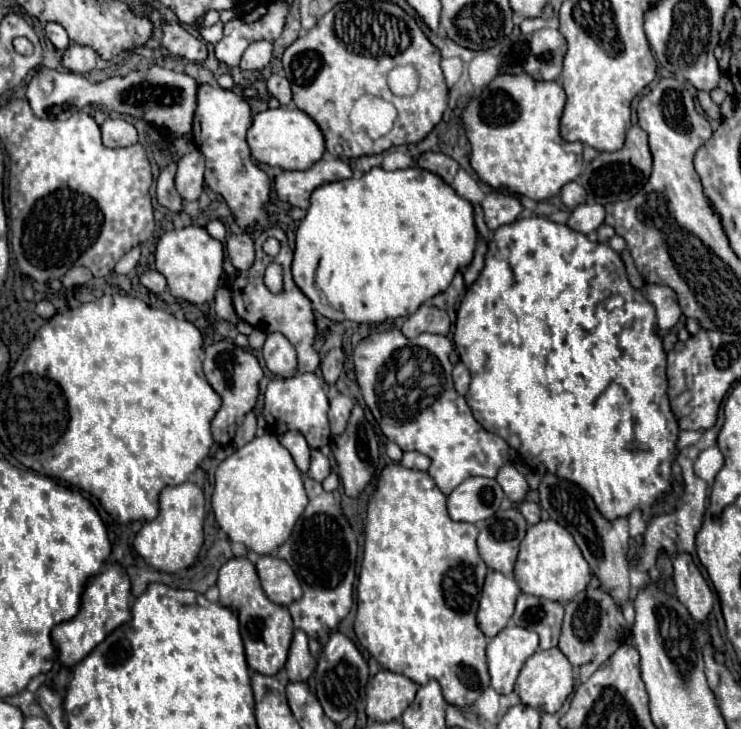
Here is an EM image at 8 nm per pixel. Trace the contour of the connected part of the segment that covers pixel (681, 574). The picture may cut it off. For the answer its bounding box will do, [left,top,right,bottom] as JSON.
[673,553,713,621]

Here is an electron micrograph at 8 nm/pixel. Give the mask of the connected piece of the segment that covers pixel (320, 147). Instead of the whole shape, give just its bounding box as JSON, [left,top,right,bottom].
[247,107,325,171]

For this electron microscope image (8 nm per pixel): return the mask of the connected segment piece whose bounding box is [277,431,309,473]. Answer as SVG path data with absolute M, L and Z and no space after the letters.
M287 431L277 437L279 443L293 455L293 461L301 473L309 469L309 445L299 431Z

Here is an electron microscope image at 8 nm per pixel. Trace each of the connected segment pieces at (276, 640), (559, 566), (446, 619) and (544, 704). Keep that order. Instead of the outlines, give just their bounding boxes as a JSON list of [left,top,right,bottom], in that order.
[[217,557,293,675],[515,519,591,603],[355,463,489,707],[517,647,575,713]]

